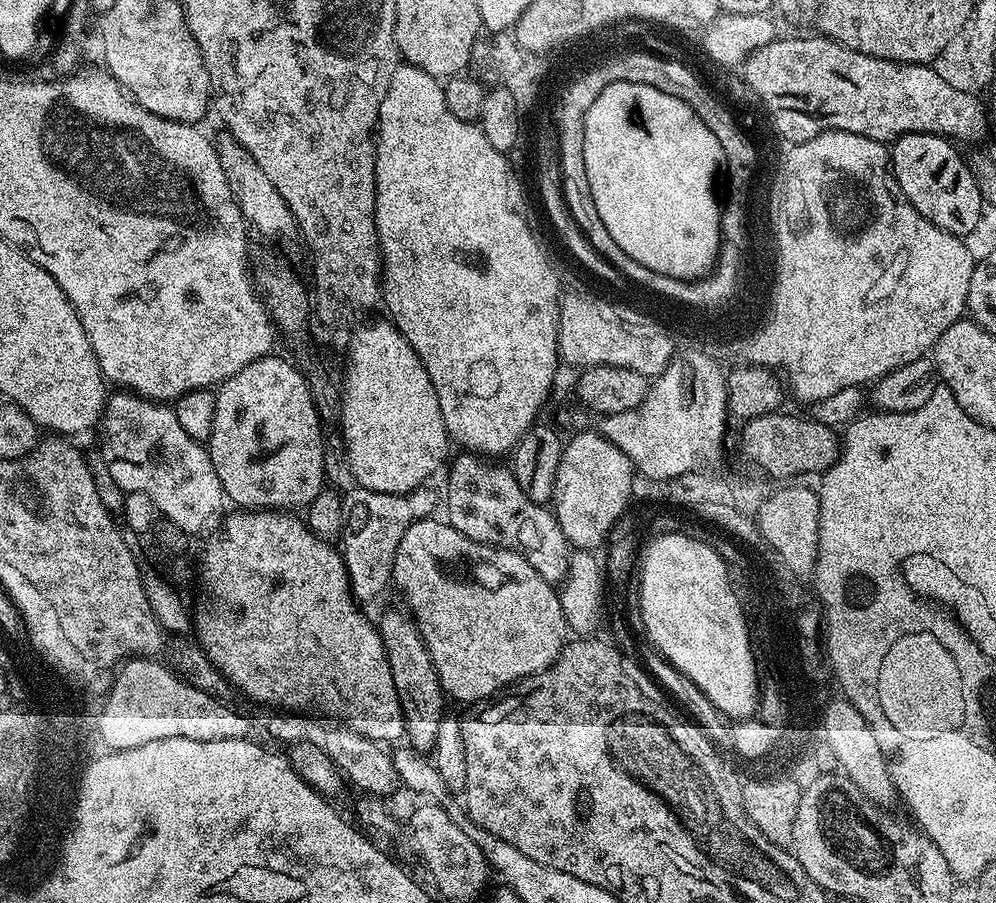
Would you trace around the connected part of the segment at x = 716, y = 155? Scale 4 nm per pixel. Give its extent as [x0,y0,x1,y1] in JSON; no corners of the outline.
[584,80,722,280]

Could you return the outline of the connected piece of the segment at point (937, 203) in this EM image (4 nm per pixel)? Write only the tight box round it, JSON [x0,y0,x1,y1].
[890,132,980,237]

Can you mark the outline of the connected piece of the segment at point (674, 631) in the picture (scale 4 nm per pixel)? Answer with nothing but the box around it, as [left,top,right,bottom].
[644,536,753,718]

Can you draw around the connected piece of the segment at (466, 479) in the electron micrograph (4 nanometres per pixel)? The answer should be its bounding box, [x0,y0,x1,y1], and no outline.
[447,454,570,585]

